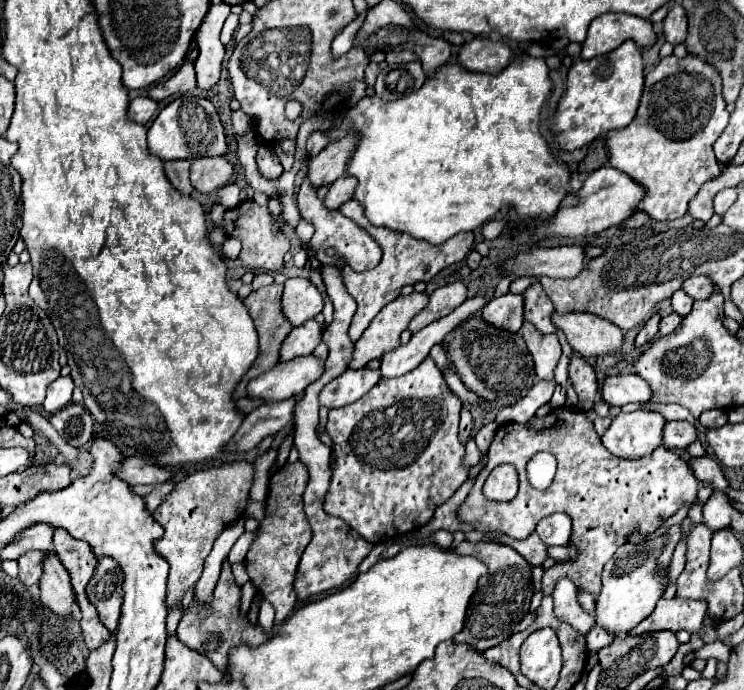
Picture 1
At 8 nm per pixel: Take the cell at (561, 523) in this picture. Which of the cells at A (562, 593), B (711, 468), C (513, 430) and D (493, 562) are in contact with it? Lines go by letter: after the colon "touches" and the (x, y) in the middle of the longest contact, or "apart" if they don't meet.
A: apart
B: apart
C: touches (554, 513)
D: apart

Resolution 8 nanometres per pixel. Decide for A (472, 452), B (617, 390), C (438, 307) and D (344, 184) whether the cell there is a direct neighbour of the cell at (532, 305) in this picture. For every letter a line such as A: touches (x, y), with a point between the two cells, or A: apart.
A: apart
B: apart
C: apart
D: apart

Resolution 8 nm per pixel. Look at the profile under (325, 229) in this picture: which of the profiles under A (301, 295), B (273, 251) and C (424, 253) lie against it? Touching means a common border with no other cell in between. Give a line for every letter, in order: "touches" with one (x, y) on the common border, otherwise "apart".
A: apart
B: apart
C: touches (369, 235)

